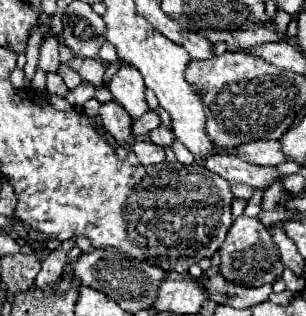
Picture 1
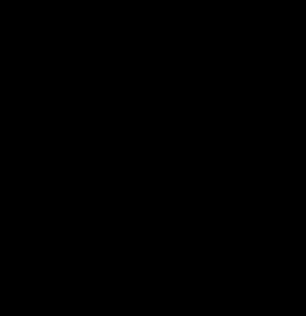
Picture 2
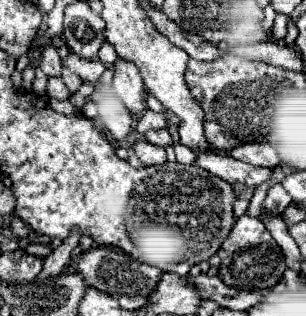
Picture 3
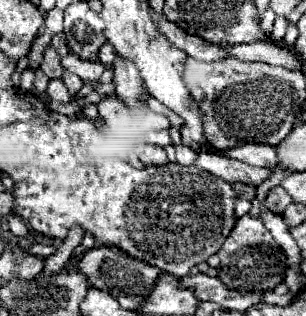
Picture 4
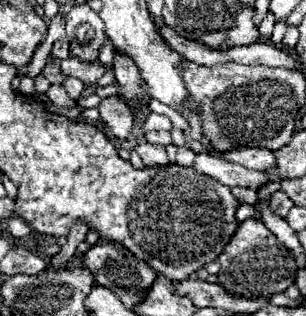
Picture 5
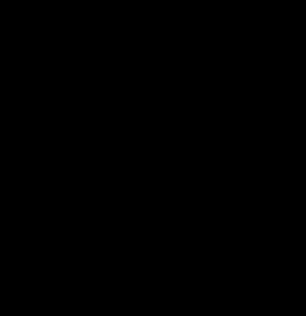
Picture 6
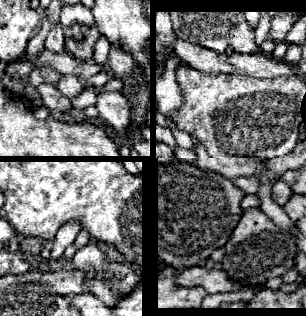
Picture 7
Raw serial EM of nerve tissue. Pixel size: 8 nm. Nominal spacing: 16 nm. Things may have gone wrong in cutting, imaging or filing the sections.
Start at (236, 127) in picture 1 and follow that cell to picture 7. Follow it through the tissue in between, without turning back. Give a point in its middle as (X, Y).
(238, 116)

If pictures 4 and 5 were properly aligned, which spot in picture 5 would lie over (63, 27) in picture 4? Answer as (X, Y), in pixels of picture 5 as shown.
(65, 32)

